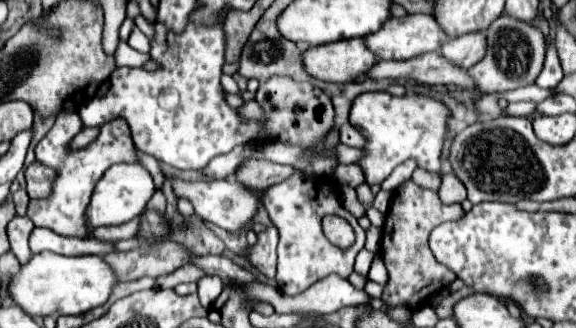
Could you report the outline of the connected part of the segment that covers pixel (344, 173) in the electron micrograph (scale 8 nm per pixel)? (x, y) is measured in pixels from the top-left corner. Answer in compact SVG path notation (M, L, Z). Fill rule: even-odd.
M340 164L340 166L336 168L334 180L336 180L336 184L350 184L352 188L356 188L358 184L364 182L362 168L358 168L358 164L350 164L350 166Z

